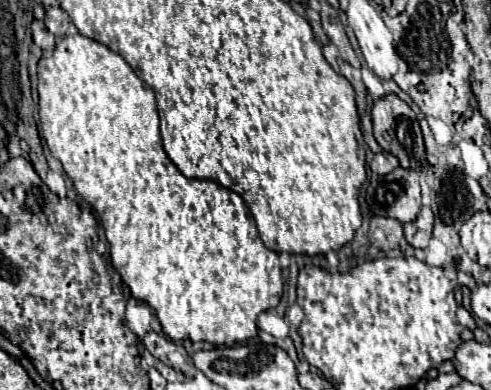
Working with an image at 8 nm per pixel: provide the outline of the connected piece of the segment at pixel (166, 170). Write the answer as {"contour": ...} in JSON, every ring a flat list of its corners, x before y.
{"contour":[[80,33,74,35,66,35,56,43,56,49,52,53,50,59,52,67,44,65,44,59,38,61,37,77,38,77,38,94,39,94,39,117,42,121,42,135,48,143,50,153,62,163,66,175,72,179,78,195,88,201,94,211,100,215,100,223,106,231,106,239,110,243,110,259,114,269,120,273,122,281,130,287,130,293,134,299,148,303,156,317,160,319,162,331,174,339,174,341,182,341,182,339,190,339,190,341,208,341,214,345,228,345,232,347,234,343,242,343,246,339,252,339,258,335,258,327,256,327,256,319,262,311,272,309,280,303,282,297,282,273,280,273,280,263,278,263,278,253,270,251,264,247,254,217,250,215,250,209,246,207,244,199,214,183,214,181,206,181,206,179,186,179,178,167,168,159,166,151,162,149,162,139,160,139,160,119,158,119,158,109,156,109,156,99,154,99,154,91,132,71,132,67,122,59,122,55,110,51,106,45,88,39]]}

